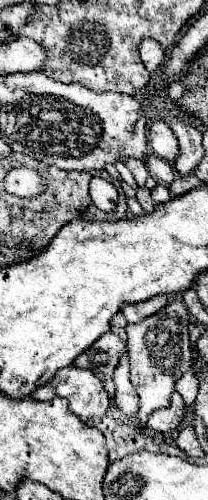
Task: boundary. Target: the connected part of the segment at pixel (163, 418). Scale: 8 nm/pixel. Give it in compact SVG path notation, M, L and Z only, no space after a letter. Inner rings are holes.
M172 397L172 403L168 407L156 409L148 417L148 425L146 427L152 429L152 431L160 431L160 433L174 431L178 427L178 423L182 421L184 411L186 411L186 405L184 405L182 397Z

